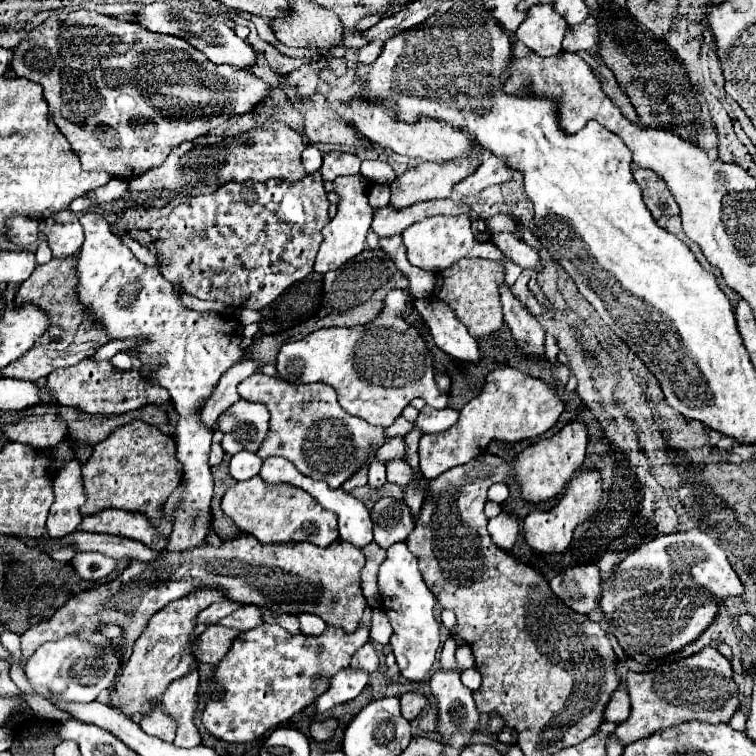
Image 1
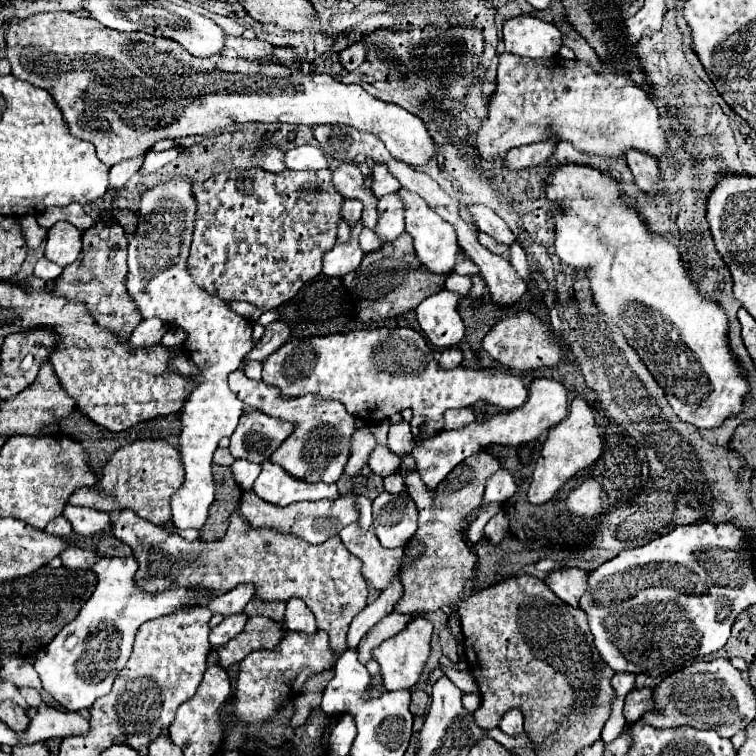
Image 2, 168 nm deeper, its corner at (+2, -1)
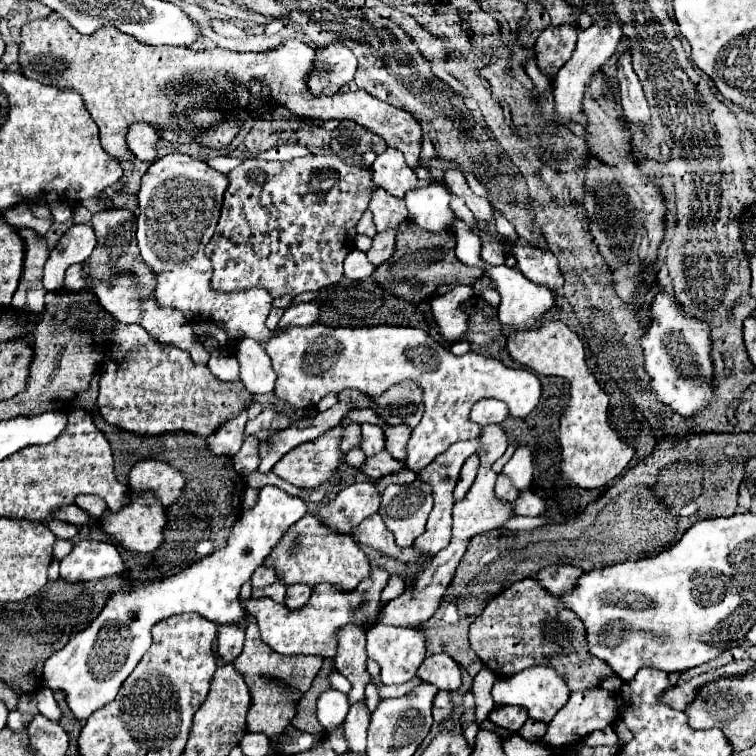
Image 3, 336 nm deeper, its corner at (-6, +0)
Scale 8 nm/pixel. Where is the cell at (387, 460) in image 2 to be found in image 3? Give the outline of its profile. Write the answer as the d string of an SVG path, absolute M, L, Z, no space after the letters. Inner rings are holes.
M362 424L362 450L366 456L374 456L384 450L384 432L380 426L374 424Z

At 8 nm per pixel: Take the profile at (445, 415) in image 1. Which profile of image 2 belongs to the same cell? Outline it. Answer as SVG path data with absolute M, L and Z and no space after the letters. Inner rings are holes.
M470 407L450 409L444 413L444 419L446 419L446 429L462 429L462 427L470 425L472 421L476 421L476 413Z

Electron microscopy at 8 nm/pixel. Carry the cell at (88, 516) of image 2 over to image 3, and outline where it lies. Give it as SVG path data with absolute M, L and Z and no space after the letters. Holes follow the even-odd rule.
M70 504L68 508L60 508L60 512L56 512L56 518L58 520L66 520L66 522L78 526L78 528L90 524L90 514L84 512L82 508L78 508L76 504Z

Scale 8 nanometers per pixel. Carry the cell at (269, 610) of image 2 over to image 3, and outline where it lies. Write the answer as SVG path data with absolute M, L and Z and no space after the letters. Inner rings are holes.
M274 582L274 584L272 584L272 586L268 586L268 588L256 590L252 596L254 596L254 598L260 598L260 596L268 596L268 598L276 600L278 604L284 604L284 600L286 600L286 586L284 586L282 582Z

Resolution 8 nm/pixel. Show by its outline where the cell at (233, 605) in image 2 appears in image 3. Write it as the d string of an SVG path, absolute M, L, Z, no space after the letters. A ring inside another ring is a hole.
M256 568L256 572L254 572L252 578L250 578L250 584L252 584L254 590L256 590L256 588L270 586L270 584L274 584L274 582L276 582L276 574L274 574L272 568Z

